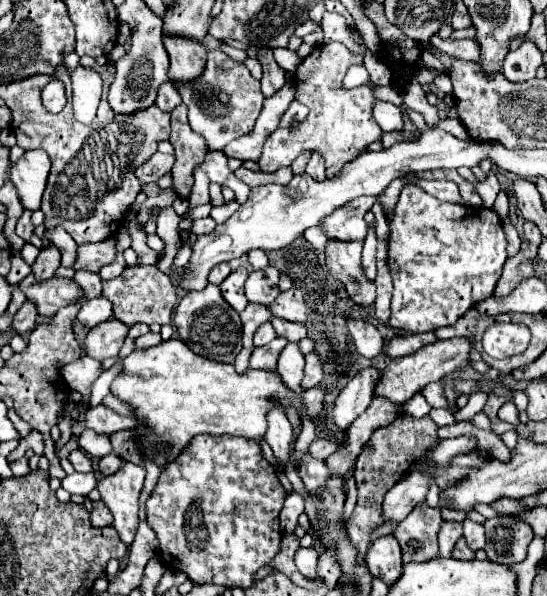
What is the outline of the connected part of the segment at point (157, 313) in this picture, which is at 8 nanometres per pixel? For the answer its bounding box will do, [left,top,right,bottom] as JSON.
[102,266,176,324]

